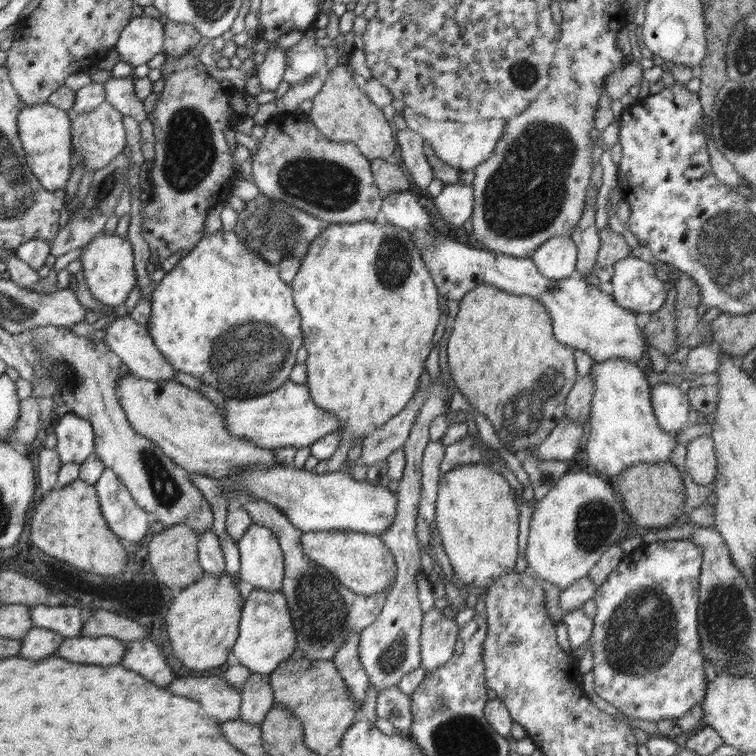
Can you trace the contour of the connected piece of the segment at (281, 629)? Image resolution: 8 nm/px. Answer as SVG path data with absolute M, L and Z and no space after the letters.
M253 589L244 598L239 635L232 647L232 654L238 660L238 664L246 666L251 673L269 676L281 663L291 659L295 650L296 633L286 597L281 592Z

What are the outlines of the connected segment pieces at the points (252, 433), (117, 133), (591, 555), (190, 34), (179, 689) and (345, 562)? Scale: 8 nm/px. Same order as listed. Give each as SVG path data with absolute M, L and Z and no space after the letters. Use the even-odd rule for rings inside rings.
M290 380L262 396L251 399L227 398L222 410L228 430L233 435L272 450L285 446L306 448L324 435L340 430L338 419L312 400L307 385Z
M107 101L102 102L92 111L72 117L70 122L74 165L82 162L84 172L96 172L104 168L126 145L123 115ZM96 170L96 171L94 171Z
M566 472L544 498L535 502L525 560L529 571L539 580L552 583L562 592L585 578L612 544L619 544L626 512L618 504L608 482L610 480L599 473Z
M168 20L164 29L163 50L166 56L178 58L192 51L202 39L191 24L182 24Z
M186 676L186 680L175 678L168 690L176 696L188 696L206 708L208 716L214 716L218 722L240 719L241 691L231 687L225 679L217 676Z
M353 531L302 532L300 542L304 556L331 572L340 584L358 595L372 596L386 591L397 573L394 556L375 535Z

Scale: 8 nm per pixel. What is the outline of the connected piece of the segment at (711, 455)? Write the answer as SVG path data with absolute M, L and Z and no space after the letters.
M708 434L691 440L687 445L685 468L696 484L708 486L715 482L717 460L714 441Z

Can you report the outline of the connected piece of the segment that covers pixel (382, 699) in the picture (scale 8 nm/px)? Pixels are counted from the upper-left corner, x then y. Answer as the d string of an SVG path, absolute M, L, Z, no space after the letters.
M391 686L381 690L377 695L376 714L395 726L395 732L410 736L413 720L411 698L398 687Z

